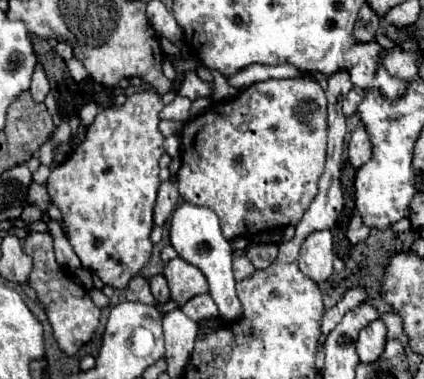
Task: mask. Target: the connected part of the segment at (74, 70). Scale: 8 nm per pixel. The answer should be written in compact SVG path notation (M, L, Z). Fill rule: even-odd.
M71 58L67 62L67 68L69 68L69 72L71 72L71 76L73 76L75 82L81 82L81 80L87 78L87 70L85 70L85 66L77 58Z

